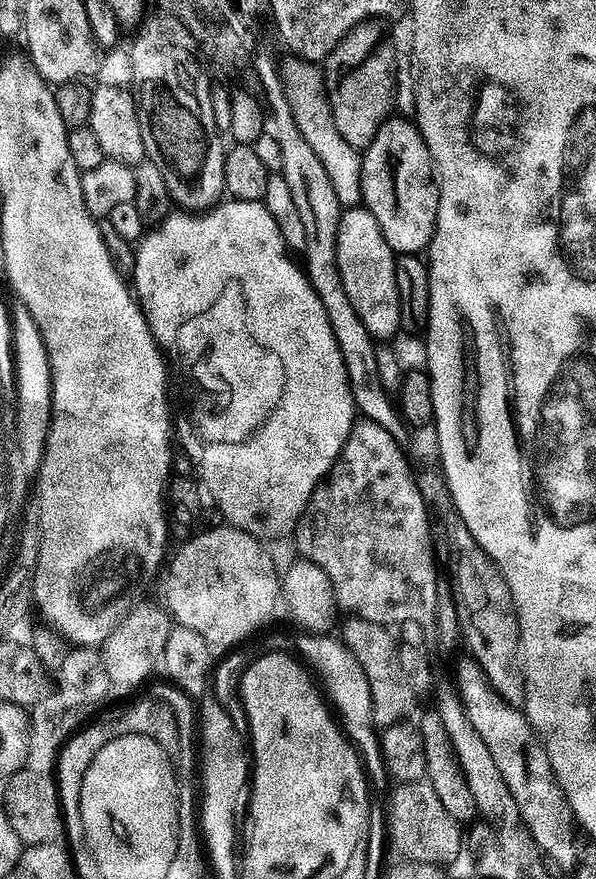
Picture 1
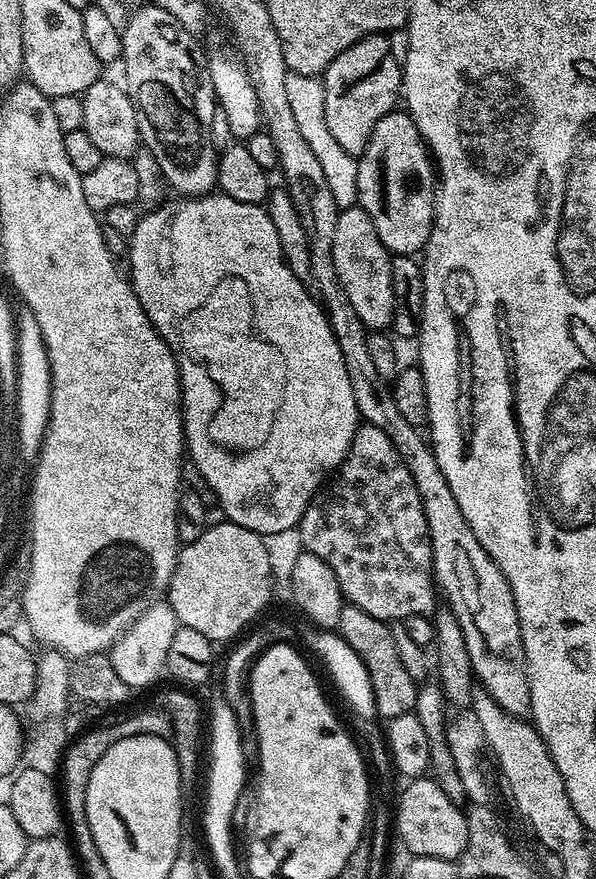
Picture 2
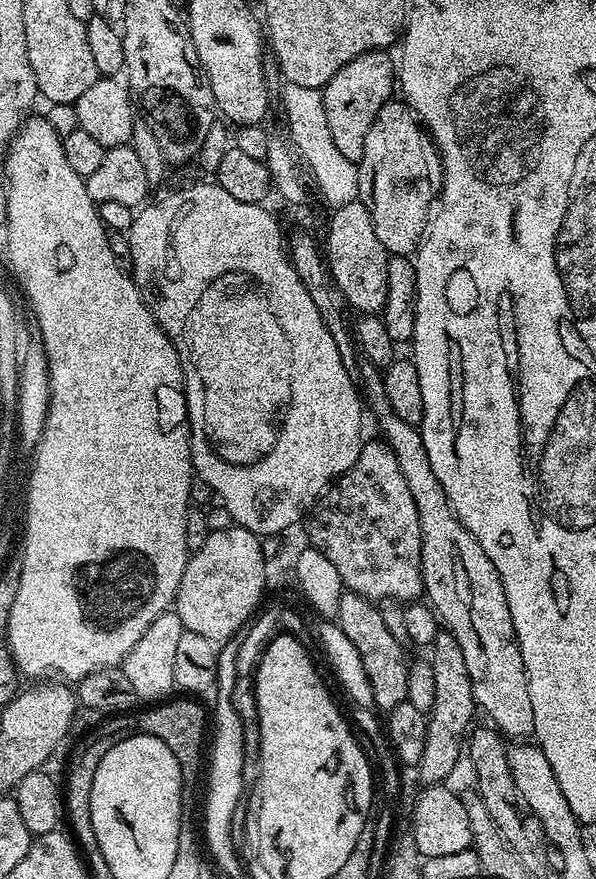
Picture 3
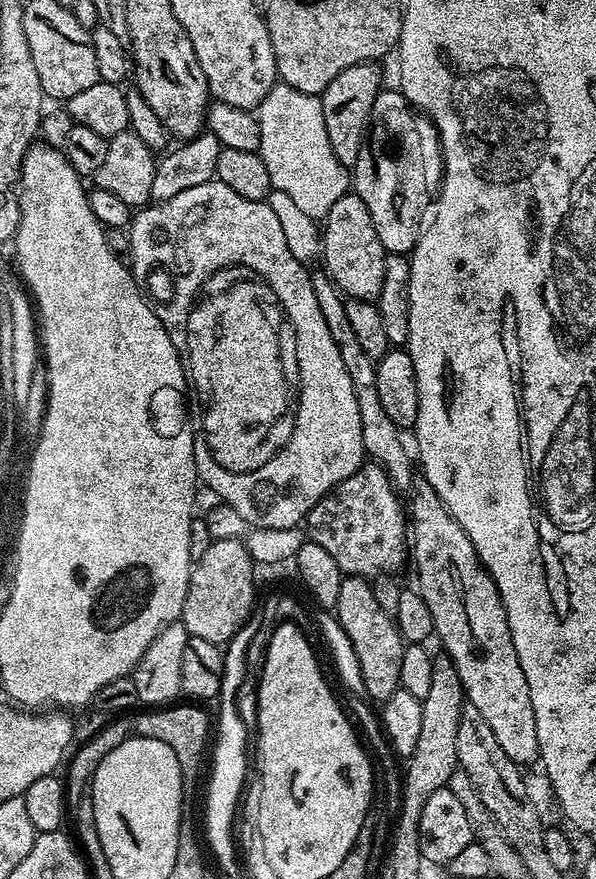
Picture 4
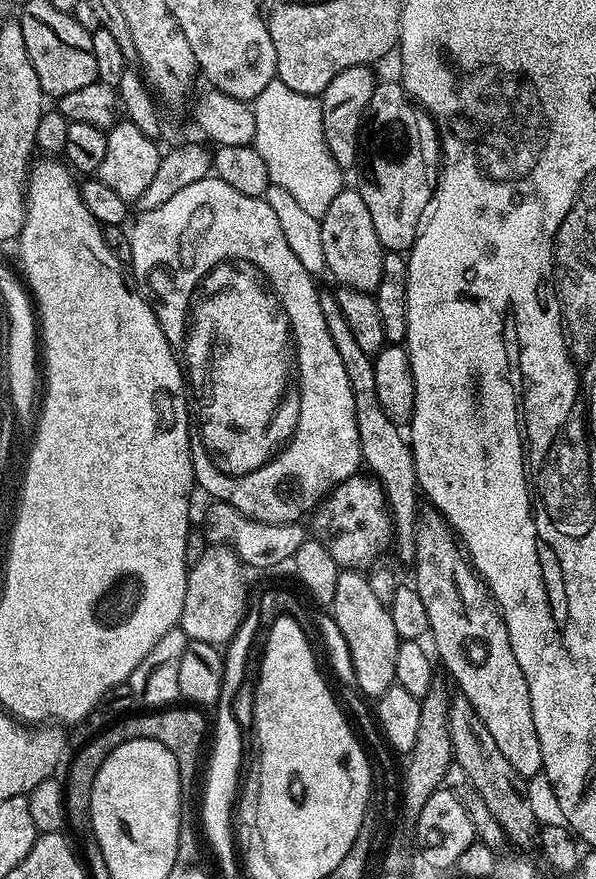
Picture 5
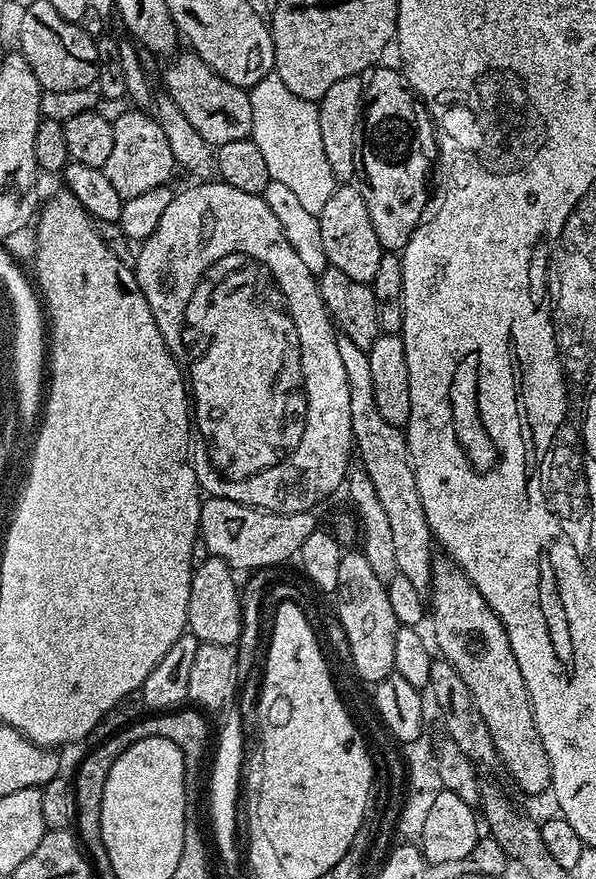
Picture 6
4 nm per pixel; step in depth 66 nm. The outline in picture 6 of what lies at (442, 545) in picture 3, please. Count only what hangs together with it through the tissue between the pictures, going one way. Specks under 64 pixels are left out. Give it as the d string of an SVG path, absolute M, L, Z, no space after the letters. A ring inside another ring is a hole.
M440 554L432 562L432 587L430 589L430 624L436 635L435 647L440 647L439 655L448 660L458 670L462 682L470 689L470 698L474 698L474 706L478 706L478 714L482 714L482 722L486 722L486 730L490 730L490 738L494 738L494 746L499 763L504 763L512 780L528 796L540 796L552 787L552 771L548 765L548 755L542 746L542 738L538 734L538 726L534 722L534 710L530 702L530 694L526 690L526 682L522 678L522 670L518 670L518 658L514 658L514 650L510 650L510 638L506 638L506 630L498 618L498 614L482 598L478 586L466 578L466 574L447 555Z

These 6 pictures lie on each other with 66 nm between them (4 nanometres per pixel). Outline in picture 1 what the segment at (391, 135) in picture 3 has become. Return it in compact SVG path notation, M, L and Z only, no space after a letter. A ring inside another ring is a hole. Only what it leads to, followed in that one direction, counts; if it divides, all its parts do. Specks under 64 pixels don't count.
M389 115L374 134L374 142L363 149L360 162L360 198L363 207L374 214L382 238L397 254L420 254L432 242L436 233L438 198L437 184L426 142L411 119Z

